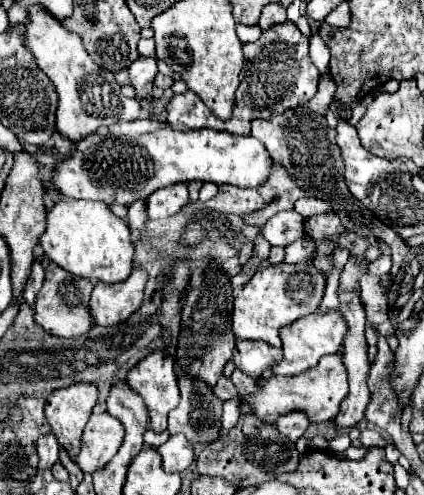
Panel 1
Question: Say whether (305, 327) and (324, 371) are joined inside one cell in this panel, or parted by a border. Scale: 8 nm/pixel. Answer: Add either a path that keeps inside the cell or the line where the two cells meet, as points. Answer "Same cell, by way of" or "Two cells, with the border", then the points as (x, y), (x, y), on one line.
Two cells, with the border (275, 375), (282, 377), (297, 377), (299, 374), (305, 373), (307, 370), (313, 369), (313, 366), (316, 366), (323, 356), (337, 354), (340, 352)

